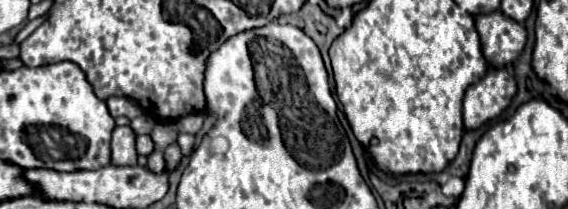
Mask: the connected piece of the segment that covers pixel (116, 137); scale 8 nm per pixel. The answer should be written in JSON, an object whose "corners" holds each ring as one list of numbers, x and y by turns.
{"corners":[[125,125,113,131,111,139,111,163,113,165,137,165,137,149,135,149,135,131]]}

